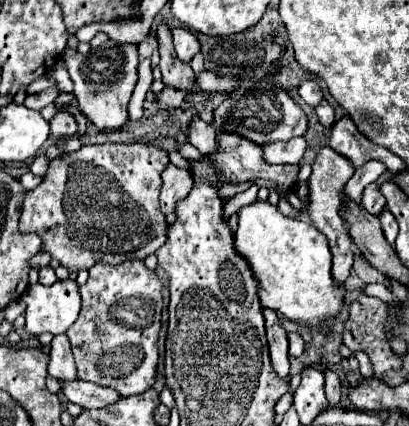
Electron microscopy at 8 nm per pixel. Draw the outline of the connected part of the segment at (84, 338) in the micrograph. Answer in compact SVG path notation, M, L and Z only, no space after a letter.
M127 260L117 266L95 264L89 270L87 282L79 288L79 294L83 300L81 314L75 320L75 324L67 330L77 364L77 378L113 388L123 398L149 390L155 382L155 368L159 358L157 340L161 330L161 306L163 306L161 282L155 276L155 272L145 268L141 260Z

